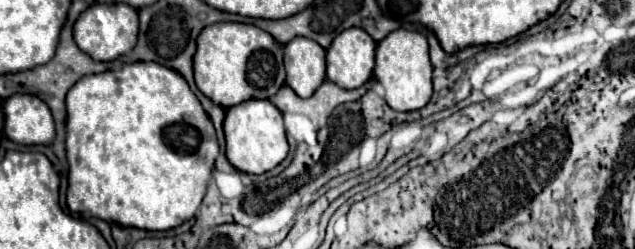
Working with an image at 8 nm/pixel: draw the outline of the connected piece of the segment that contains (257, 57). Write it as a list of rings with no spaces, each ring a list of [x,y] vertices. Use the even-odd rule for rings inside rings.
[[[240,22],[212,24],[206,26],[206,30],[202,30],[202,34],[198,36],[198,50],[194,54],[194,80],[198,90],[218,106],[230,108],[250,98],[272,98],[284,86],[284,78],[286,74],[282,62],[282,46],[274,42],[270,34],[252,24],[240,24]]]

